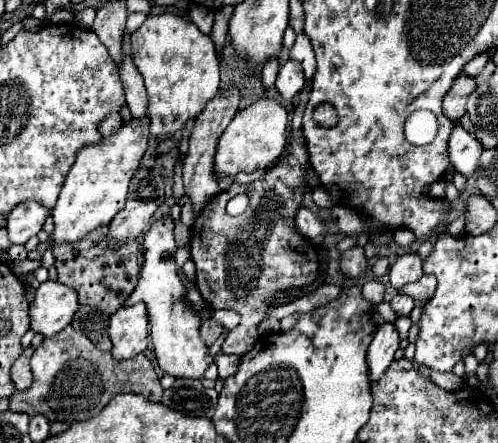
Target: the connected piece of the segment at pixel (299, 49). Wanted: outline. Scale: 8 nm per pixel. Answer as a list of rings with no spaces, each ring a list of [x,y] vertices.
[[[304,33],[296,35],[296,43],[290,49],[290,59],[296,59],[302,63],[305,79],[310,82],[316,70],[316,59],[314,49],[310,45],[310,39]]]

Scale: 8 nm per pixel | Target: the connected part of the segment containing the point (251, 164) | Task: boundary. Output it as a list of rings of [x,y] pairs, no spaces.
[[[258,99],[246,109],[238,109],[230,125],[218,139],[214,155],[214,177],[216,181],[234,177],[238,173],[254,173],[256,169],[270,167],[282,153],[286,145],[286,107],[272,99]]]

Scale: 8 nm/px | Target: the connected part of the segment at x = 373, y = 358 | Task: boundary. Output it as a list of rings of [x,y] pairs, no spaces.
[[[392,323],[380,325],[368,347],[368,355],[366,355],[368,373],[370,373],[372,383],[378,381],[384,375],[384,371],[390,367],[398,345],[400,345],[400,337],[398,337],[398,331],[394,329],[394,325]]]

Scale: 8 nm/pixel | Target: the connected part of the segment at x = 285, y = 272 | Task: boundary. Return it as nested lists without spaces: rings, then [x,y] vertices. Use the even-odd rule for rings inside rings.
[[[292,133],[292,143],[288,149],[288,155],[280,161],[280,165],[276,165],[274,169],[270,169],[266,173],[264,179],[254,181],[252,185],[236,185],[232,183],[232,187],[228,191],[218,193],[204,209],[202,213],[196,217],[194,225],[192,225],[192,235],[190,235],[190,253],[192,253],[192,261],[196,263],[196,287],[202,293],[202,297],[206,299],[206,303],[212,309],[234,309],[236,313],[242,315],[240,325],[230,331],[222,343],[222,353],[226,355],[244,355],[248,351],[252,351],[252,347],[258,341],[258,325],[262,319],[270,317],[272,311],[272,301],[274,295],[286,293],[290,289],[304,289],[308,283],[314,283],[318,277],[318,257],[314,247],[308,247],[310,241],[306,237],[302,237],[292,223],[292,217],[296,213],[296,209],[302,203],[302,193],[304,193],[304,165],[308,165],[308,153],[306,153],[306,143],[302,133]],[[238,193],[246,193],[250,197],[250,205],[248,209],[238,215],[238,217],[230,217],[226,213],[226,203],[230,197],[238,195]]]

